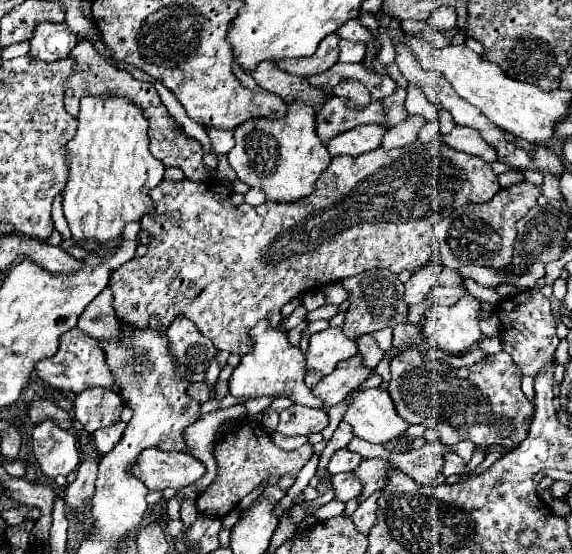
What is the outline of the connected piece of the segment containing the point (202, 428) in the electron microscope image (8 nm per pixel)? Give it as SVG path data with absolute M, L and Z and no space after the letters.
M244 404L230 406L226 410L216 410L204 414L198 422L186 428L184 438L188 444L188 452L200 458L206 467L205 475L195 483L196 492L206 489L217 476L217 464L212 454L216 440L219 439L218 428L224 420L242 420L246 416Z

